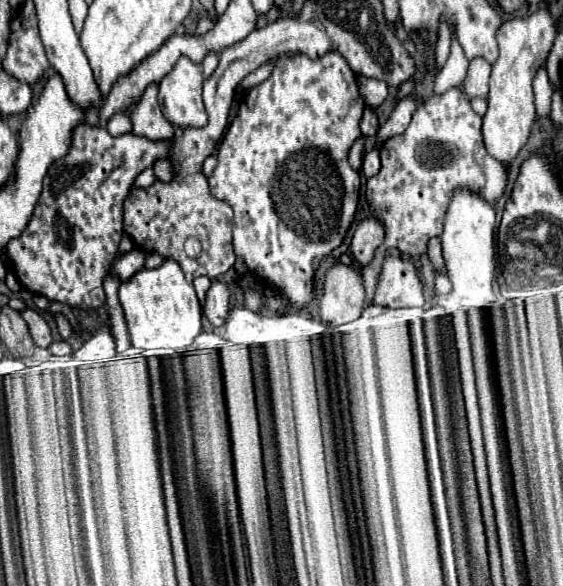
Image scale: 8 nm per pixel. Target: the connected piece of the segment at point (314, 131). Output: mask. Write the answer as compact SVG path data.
M329 51L329 53L315 59L315 61L305 54L296 54L293 58L278 60L271 77L249 89L245 101L239 105L237 117L231 121L231 125L229 125L229 129L227 129L219 149L217 149L219 165L209 177L209 187L211 187L213 197L217 197L221 201L227 201L235 211L235 227L233 227L235 255L241 257L247 263L247 267L251 271L255 271L257 275L261 275L271 287L283 289L289 295L289 301L295 309L301 309L311 301L315 269L319 267L319 263L325 255L329 255L333 249L337 249L343 243L343 239L347 235L347 229L351 227L351 221L355 217L361 179L359 179L359 173L349 165L347 155L349 155L349 149L355 143L355 139L361 137L359 121L361 121L363 109L365 109L365 103L363 103L363 99L359 95L359 89L357 89L357 75L349 69L349 63L337 51Z

